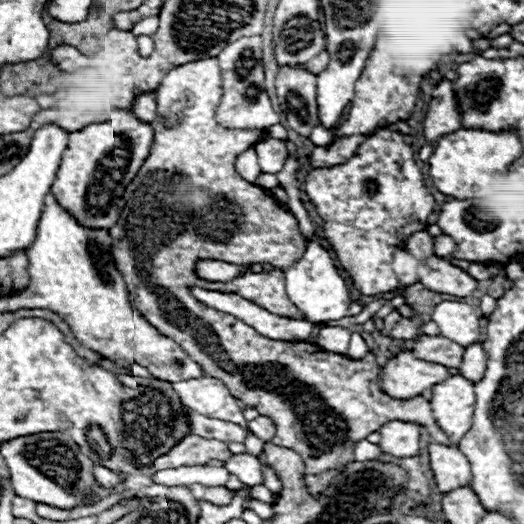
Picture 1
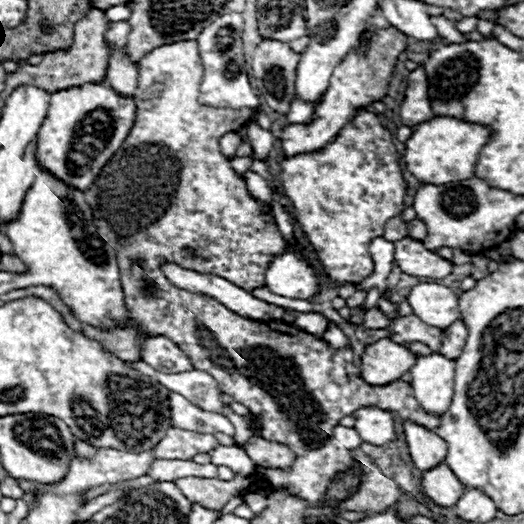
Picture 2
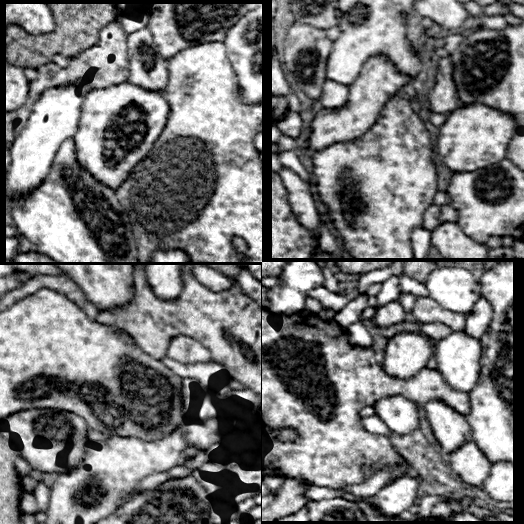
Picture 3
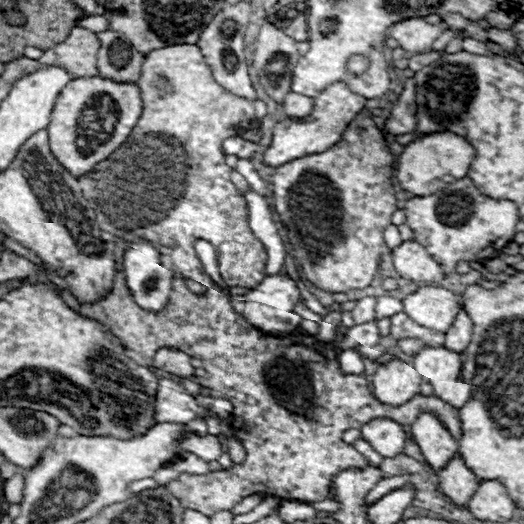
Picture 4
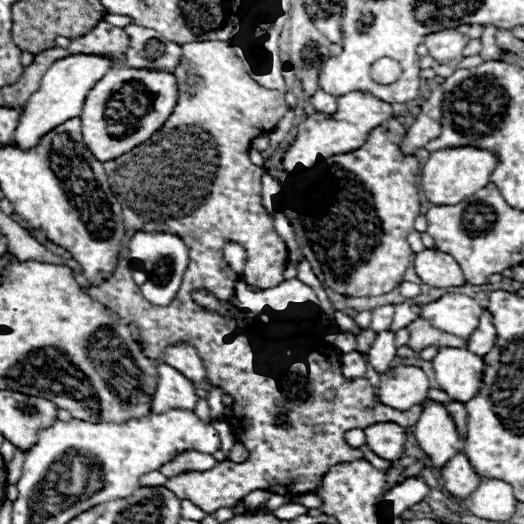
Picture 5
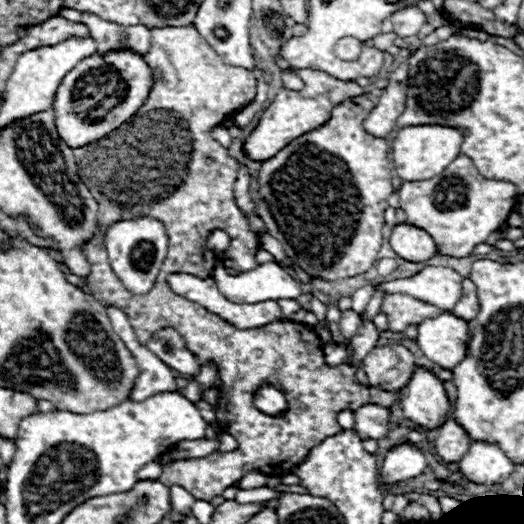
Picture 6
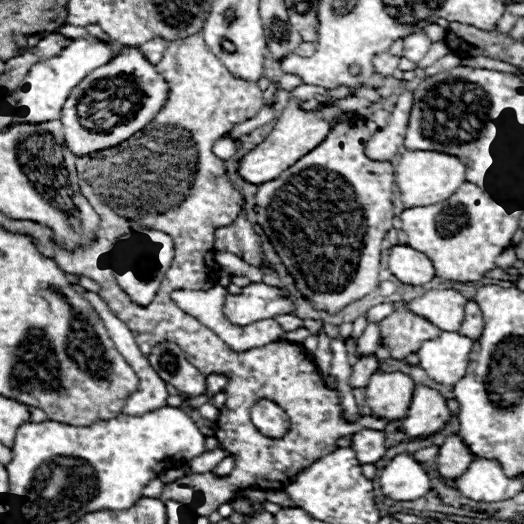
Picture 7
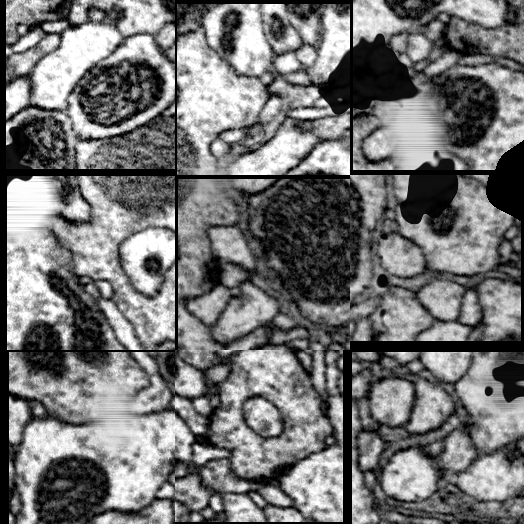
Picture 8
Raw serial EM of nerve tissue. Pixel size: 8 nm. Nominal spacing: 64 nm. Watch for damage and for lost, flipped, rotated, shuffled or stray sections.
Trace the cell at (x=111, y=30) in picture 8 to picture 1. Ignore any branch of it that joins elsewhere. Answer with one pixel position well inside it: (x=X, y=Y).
(x=18, y=198)

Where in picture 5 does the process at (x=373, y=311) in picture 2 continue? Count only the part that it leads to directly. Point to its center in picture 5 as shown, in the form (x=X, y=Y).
(x=384, y=349)

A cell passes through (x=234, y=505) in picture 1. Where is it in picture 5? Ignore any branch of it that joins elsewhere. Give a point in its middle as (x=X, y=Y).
(x=190, y=512)

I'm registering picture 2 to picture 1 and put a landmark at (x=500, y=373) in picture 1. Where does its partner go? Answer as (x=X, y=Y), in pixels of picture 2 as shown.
(x=478, y=356)

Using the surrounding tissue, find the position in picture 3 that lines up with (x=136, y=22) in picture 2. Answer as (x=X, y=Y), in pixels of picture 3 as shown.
(x=163, y=26)

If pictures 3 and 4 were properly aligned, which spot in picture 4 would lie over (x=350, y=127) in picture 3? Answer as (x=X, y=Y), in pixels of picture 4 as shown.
(x=316, y=142)

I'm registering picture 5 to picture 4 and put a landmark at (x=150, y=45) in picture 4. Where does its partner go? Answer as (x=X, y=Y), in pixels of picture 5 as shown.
(x=182, y=42)

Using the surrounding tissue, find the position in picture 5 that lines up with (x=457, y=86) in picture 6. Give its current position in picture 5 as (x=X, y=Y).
(x=488, y=115)

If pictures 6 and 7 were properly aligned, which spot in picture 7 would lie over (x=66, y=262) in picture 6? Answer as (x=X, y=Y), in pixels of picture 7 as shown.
(x=70, y=276)

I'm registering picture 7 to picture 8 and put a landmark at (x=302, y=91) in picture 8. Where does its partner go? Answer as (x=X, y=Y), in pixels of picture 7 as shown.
(x=300, y=87)

